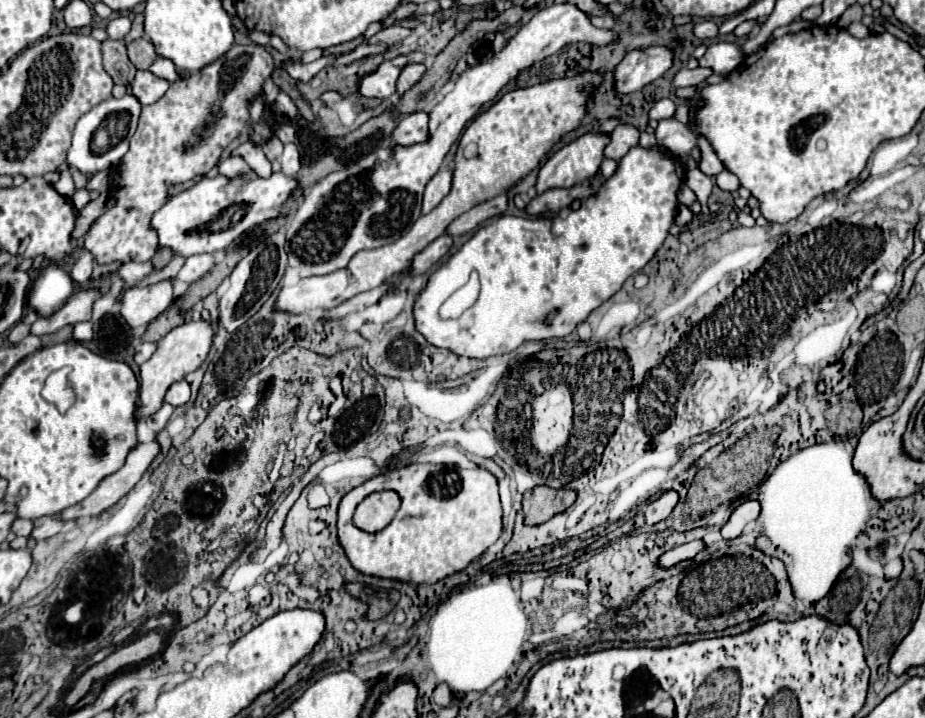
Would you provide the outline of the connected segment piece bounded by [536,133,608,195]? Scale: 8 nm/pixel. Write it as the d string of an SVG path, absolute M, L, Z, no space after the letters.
M586 133L576 141L558 149L550 159L540 167L536 193L542 195L558 187L574 187L594 177L604 159L602 151L608 143L606 135Z

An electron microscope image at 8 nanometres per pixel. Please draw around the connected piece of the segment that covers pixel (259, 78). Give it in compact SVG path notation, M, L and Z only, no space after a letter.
M232 45L232 49L220 57L216 63L210 63L204 67L204 71L198 73L184 73L182 81L176 81L170 85L166 95L158 99L156 103L142 107L140 123L130 139L130 149L120 161L120 175L116 181L116 189L112 189L112 195L116 197L116 205L98 217L94 225L84 235L84 247L96 257L100 263L112 263L112 261L144 261L150 259L156 251L156 235L148 231L148 219L152 217L152 211L160 209L164 205L164 199L168 199L168 185L172 183L184 183L188 179L194 179L196 175L208 173L220 159L220 155L240 137L240 133L248 125L248 103L254 99L262 87L262 83L270 77L276 61L266 51L264 45Z

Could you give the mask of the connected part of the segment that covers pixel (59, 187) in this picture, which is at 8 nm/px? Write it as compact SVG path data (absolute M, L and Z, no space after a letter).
M70 171L60 173L60 179L56 183L50 183L50 185L64 197L72 197L72 193L74 193L74 181L70 179Z

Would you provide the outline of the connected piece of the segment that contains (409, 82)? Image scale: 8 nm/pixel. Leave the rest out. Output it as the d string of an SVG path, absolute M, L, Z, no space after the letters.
M408 63L408 65L402 69L400 77L398 77L398 83L396 83L398 93L408 91L408 89L422 77L424 71L426 71L426 65L424 65L424 63Z

